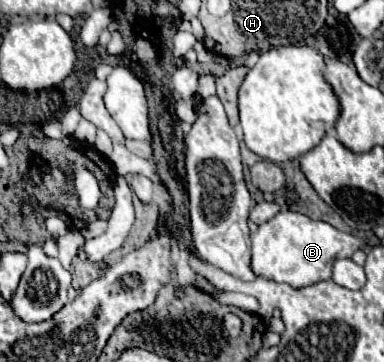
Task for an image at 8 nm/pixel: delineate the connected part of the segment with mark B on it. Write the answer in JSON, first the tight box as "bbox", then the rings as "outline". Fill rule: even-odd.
{"bbox":[250,211,360,289],"outline":[[[280,211],[270,221],[258,225],[252,233],[252,261],[250,267],[256,277],[288,283],[294,289],[332,279],[332,265],[340,257],[352,257],[360,249],[360,239],[334,229],[330,223],[312,221],[296,211]]]}

